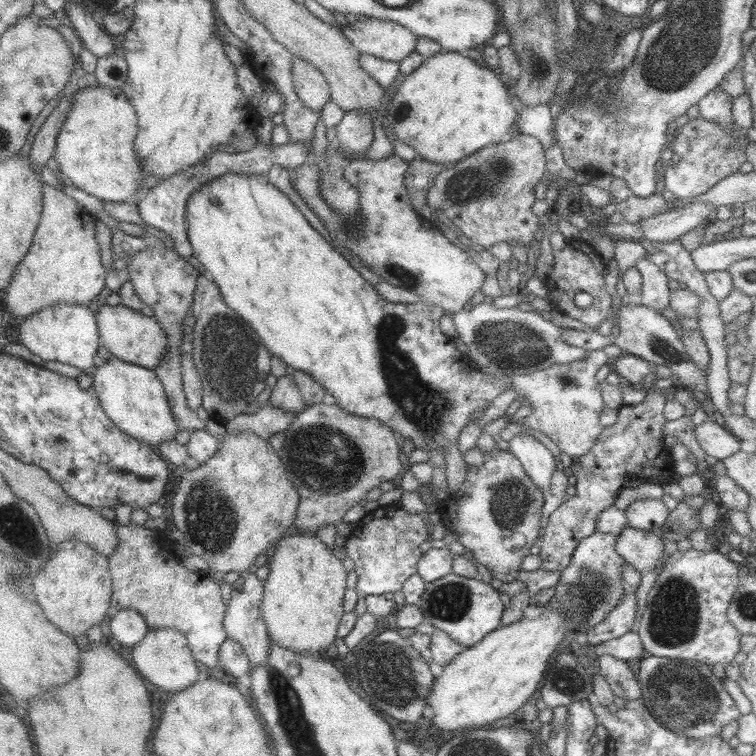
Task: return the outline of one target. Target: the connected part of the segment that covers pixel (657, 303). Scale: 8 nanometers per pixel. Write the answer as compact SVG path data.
M646 258L638 259L635 267L642 276L640 304L646 308L654 308L656 312L662 312L669 306L670 288L668 288L669 278L652 261Z

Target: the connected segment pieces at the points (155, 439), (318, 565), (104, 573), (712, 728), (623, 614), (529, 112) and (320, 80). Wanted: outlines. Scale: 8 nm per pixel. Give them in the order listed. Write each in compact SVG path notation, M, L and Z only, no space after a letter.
M110 358L96 368L92 375L94 382L91 388L96 392L101 407L108 419L128 436L140 439L153 448L168 440L176 438L180 428L172 419L168 396L164 394L161 381L156 373L123 360Z
M290 531L268 553L270 571L264 583L260 614L269 639L295 653L324 655L325 648L334 643L336 631L344 612L343 600L347 590L343 562L320 538Z
M71 539L53 547L50 559L32 578L36 602L50 623L70 638L84 636L87 630L101 625L111 610L112 578L108 560L82 541Z
M648 656L634 664L642 696L640 700L657 716L664 728L694 740L717 736L726 724L741 715L736 702L726 692L711 668L700 662Z
M625 594L620 604L608 613L608 618L604 618L600 624L586 632L587 645L598 645L619 638L630 631L638 609L637 601L636 594Z
M512 92L512 100L516 103L518 113L518 128L520 133L533 136L542 144L543 150L548 150L554 140L554 122L550 112L550 103L536 104L534 106L517 105L518 98Z
M294 56L293 85L300 102L312 110L322 110L330 102L330 87L318 68Z

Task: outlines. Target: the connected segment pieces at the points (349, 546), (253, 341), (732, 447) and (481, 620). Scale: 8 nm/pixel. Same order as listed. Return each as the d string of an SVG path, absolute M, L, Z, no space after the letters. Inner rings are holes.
M399 504L390 506L379 506L376 510L367 512L364 517L356 523L354 529L347 537L344 548L346 556L354 561L354 569L358 576L356 585L357 593L362 597L380 596L387 592L398 592L403 587L406 579L416 574L417 564L423 555L420 544L431 539L431 525L442 522L442 516L436 513L405 512Z
M199 275L191 310L194 317L194 326L192 326L193 362L203 387L202 405L211 420L225 425L232 418L244 414L246 407L250 403L254 403L258 395L265 390L265 380L271 372L271 355L260 342L256 332L225 303L219 288L209 276Z
M710 419L694 428L696 441L708 456L723 461L740 451L740 440L727 429Z
M450 573L427 583L416 606L422 610L425 622L430 622L435 630L449 634L457 644L465 649L480 643L484 636L500 627L500 619L505 607L500 595L501 592L479 578L456 576Z

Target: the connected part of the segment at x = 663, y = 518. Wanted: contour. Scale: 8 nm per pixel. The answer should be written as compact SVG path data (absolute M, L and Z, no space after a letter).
M637 500L624 510L628 518L628 527L643 531L657 531L666 524L668 511L662 500Z

